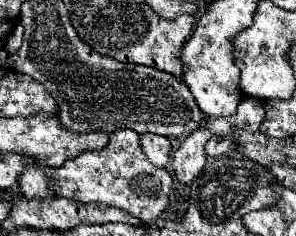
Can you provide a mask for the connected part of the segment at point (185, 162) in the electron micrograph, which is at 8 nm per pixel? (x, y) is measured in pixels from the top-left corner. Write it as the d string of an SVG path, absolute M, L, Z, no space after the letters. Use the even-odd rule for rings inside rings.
M203 127L193 131L185 141L181 141L181 145L177 147L177 151L173 153L171 159L171 167L175 173L175 181L179 185L187 185L191 183L203 169L207 157L205 157L205 143L211 137L211 133L207 133Z

